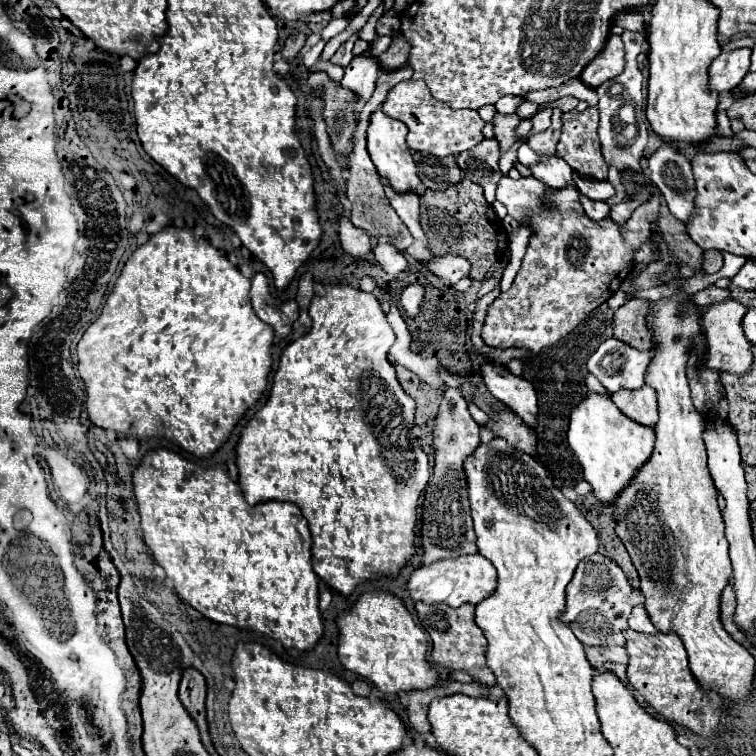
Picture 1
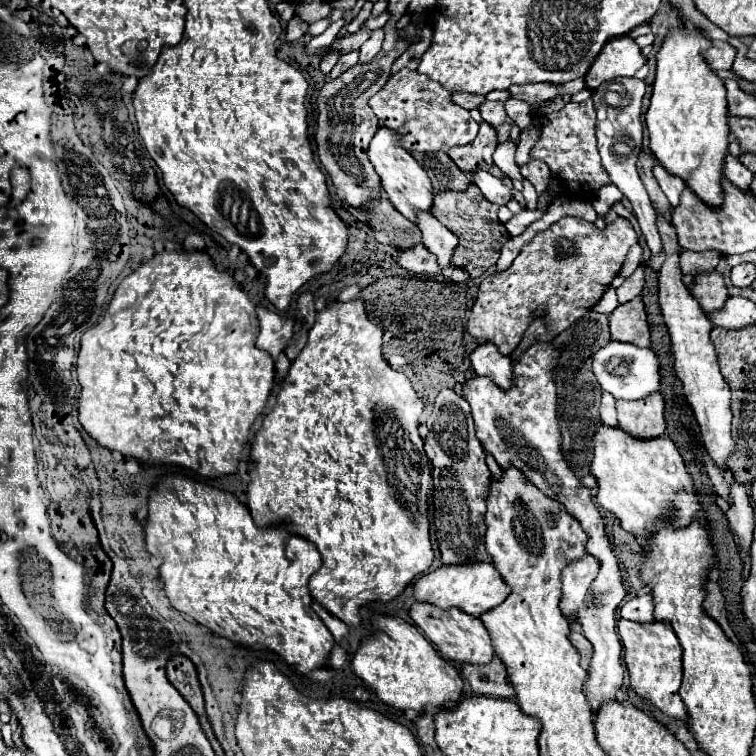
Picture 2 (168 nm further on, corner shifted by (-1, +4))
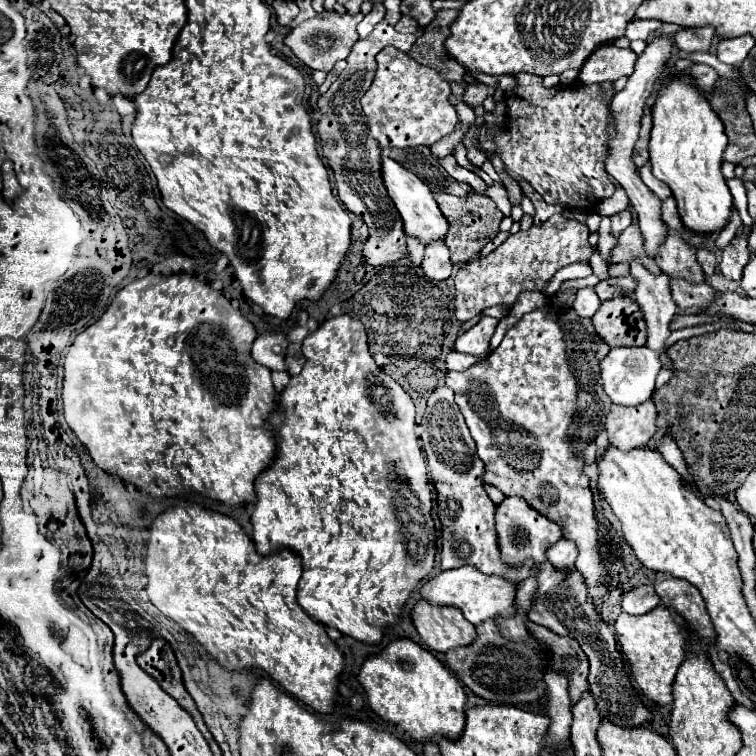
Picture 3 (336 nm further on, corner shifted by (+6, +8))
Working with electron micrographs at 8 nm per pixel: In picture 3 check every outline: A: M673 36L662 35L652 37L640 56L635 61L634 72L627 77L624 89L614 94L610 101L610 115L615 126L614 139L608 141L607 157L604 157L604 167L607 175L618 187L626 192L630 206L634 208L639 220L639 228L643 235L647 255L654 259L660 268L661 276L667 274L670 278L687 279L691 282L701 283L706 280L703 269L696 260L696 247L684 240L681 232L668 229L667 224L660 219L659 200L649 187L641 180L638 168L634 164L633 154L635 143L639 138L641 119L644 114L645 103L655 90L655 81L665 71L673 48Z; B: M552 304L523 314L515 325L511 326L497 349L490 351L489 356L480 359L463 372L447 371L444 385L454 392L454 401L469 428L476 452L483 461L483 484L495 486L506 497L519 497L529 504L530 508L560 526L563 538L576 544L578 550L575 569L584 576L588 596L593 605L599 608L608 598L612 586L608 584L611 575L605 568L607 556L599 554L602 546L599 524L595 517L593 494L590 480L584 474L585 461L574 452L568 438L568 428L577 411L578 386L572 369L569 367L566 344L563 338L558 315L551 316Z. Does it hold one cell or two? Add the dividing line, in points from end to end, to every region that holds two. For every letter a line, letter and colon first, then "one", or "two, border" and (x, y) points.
A: two, border (668, 229), (664, 239), (654, 253), (654, 258)
B: one

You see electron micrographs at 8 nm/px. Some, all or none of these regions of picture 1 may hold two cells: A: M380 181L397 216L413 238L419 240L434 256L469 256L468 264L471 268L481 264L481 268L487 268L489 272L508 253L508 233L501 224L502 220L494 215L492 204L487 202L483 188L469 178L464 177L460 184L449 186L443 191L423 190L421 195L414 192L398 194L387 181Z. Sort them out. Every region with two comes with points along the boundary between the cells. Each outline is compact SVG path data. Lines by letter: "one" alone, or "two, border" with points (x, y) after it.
A: two, border (420, 195), (419, 223), (427, 238), (428, 247)

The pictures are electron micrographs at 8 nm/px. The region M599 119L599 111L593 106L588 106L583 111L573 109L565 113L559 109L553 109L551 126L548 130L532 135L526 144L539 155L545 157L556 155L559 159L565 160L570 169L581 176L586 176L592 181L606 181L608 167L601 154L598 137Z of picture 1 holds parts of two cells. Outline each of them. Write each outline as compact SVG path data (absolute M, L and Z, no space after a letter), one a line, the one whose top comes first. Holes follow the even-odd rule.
M588 106L583 111L573 109L562 113L561 123L563 126L556 147L556 156L559 159L565 160L570 169L581 176L592 179L592 181L606 181L608 172L607 164L601 154L601 144L598 137L599 119L599 111L593 106Z
M552 110L551 126L549 126L548 130L532 135L529 137L529 141L526 142L531 150L545 157L556 155L557 142L563 126L561 123L561 115L561 110Z

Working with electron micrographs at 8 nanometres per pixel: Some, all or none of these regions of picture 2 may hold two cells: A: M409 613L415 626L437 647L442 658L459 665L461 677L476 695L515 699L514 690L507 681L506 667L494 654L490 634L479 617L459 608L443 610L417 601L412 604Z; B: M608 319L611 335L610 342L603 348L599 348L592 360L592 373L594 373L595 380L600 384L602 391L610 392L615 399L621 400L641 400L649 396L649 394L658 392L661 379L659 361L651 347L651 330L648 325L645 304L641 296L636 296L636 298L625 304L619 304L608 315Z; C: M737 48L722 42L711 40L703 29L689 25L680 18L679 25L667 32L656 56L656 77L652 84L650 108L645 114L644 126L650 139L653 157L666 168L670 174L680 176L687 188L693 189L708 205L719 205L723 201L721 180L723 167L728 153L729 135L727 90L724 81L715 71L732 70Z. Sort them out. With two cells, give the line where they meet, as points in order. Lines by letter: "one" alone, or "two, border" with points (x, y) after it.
A: two, border (494, 654), (492, 659), (485, 664), (458, 664)
B: two, border (611, 339), (628, 341), (642, 347), (650, 347)
C: two, border (712, 40), (705, 52), (705, 58), (714, 71)

